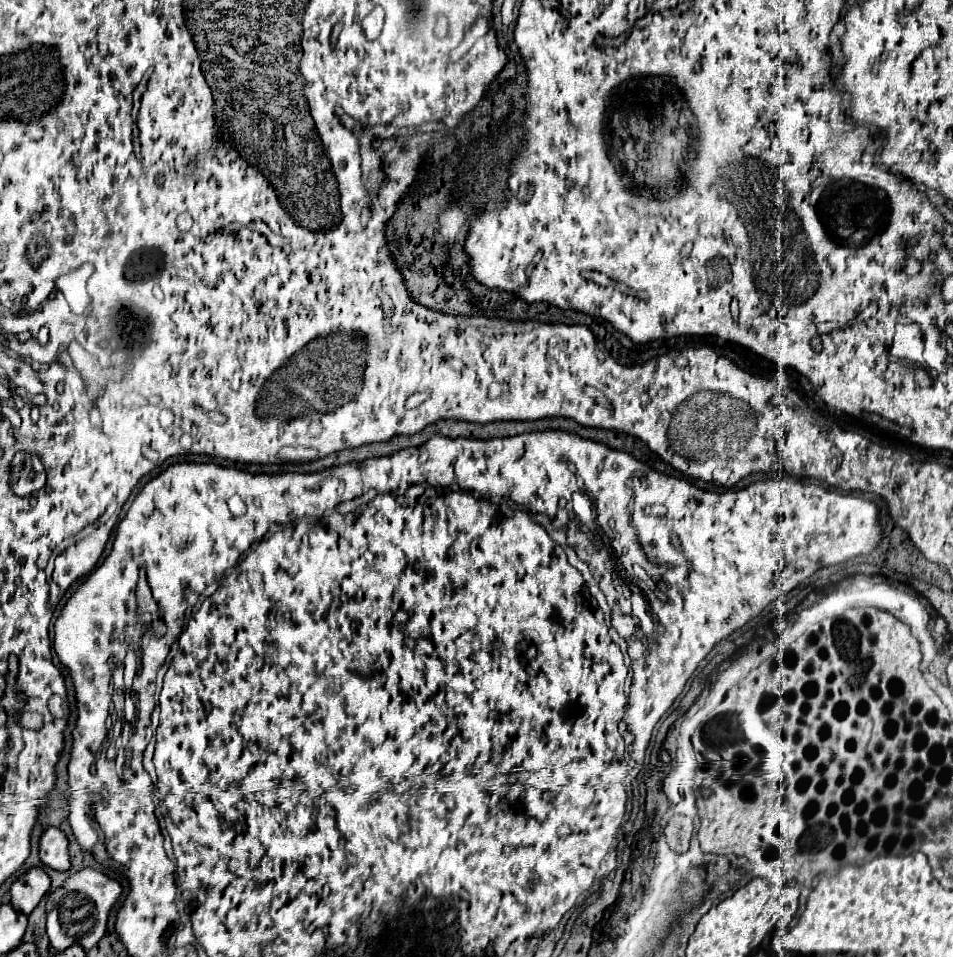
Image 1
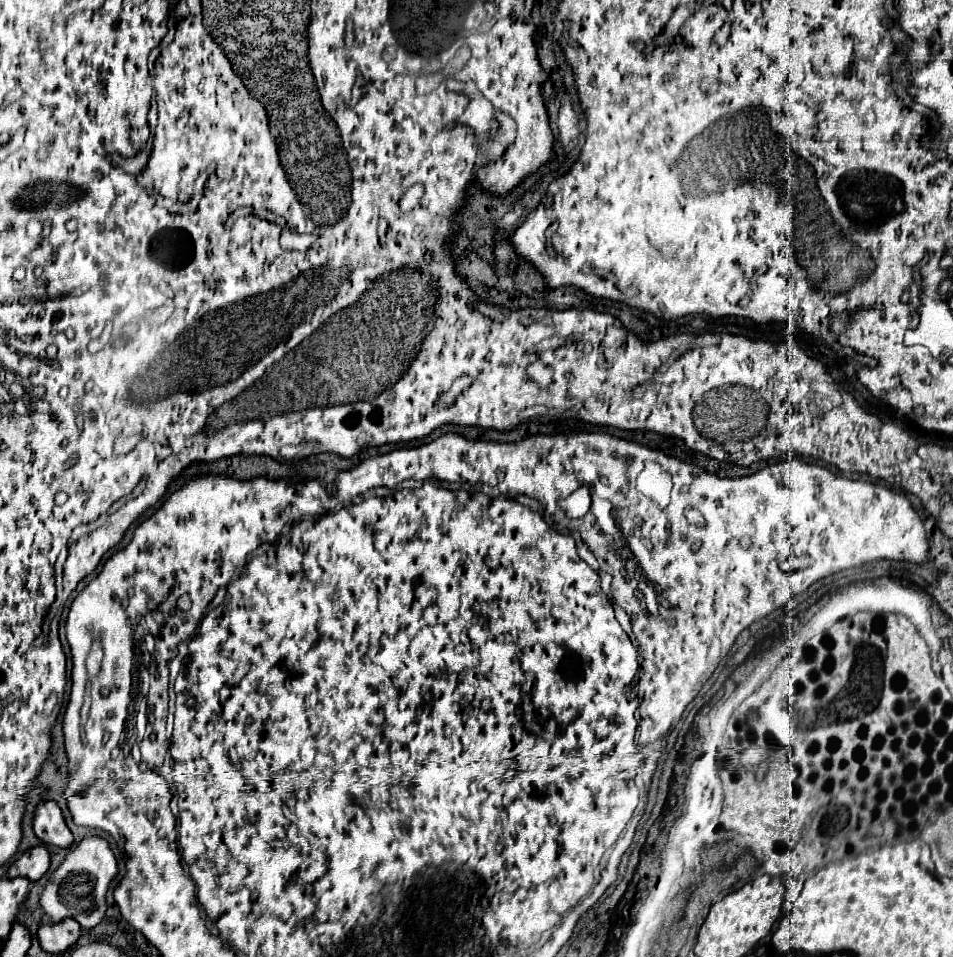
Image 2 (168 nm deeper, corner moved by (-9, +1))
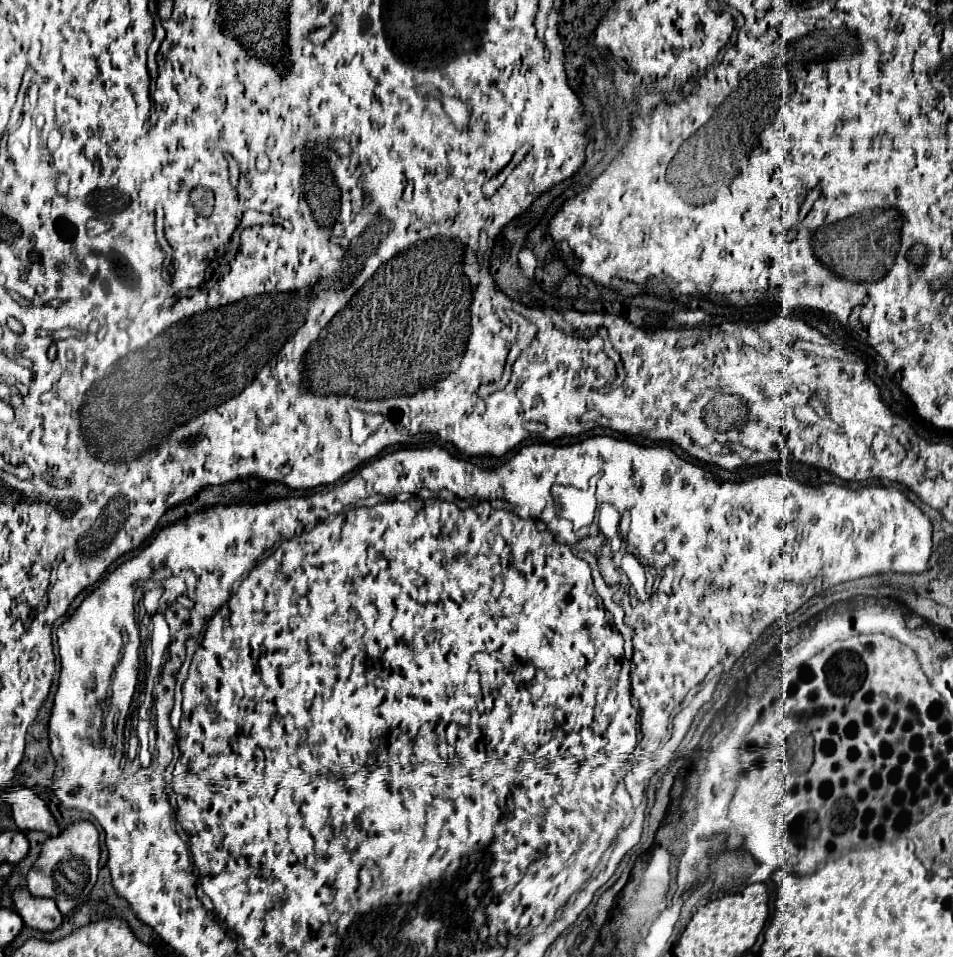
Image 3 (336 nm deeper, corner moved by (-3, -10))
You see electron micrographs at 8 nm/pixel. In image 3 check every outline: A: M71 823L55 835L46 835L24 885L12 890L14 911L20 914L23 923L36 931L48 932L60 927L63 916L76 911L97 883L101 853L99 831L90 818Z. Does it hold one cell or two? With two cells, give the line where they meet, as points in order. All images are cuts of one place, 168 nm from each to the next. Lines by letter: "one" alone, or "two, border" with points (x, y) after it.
A: two, border (24, 885), (33, 895), (50, 898), (63, 915)

